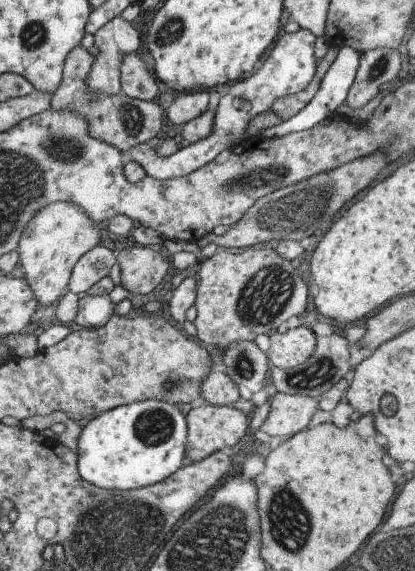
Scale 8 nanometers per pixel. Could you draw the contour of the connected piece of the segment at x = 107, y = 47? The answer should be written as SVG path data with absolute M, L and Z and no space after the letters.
M116 16L93 33L93 38L95 60L87 77L87 88L93 91L93 95L117 94L121 89L120 60L126 54L137 53L138 32L129 22Z

